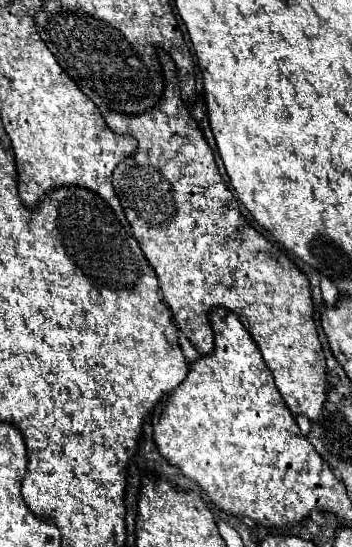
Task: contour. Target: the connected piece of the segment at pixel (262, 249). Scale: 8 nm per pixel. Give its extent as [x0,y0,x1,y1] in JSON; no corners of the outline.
[103,81,327,423]

